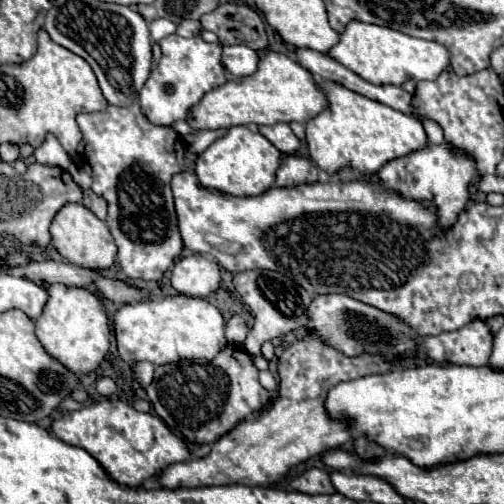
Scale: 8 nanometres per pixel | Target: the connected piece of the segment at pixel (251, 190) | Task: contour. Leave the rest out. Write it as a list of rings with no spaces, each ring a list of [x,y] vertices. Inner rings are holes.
[[[229,127],[227,133],[215,139],[195,161],[195,175],[207,189],[217,189],[229,195],[261,195],[275,183],[275,171],[281,163],[281,153],[261,135],[247,127]]]

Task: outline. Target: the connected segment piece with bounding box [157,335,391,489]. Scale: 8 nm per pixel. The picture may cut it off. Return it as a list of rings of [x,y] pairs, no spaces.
[[[303,337],[287,347],[279,357],[279,397],[261,409],[261,413],[241,421],[233,431],[213,443],[211,453],[195,459],[173,463],[157,475],[157,483],[163,489],[191,489],[211,485],[263,485],[279,483],[291,467],[307,461],[309,457],[323,455],[329,449],[341,447],[351,439],[349,425],[345,421],[331,421],[323,403],[329,389],[341,381],[359,379],[373,373],[385,373],[391,369],[379,355],[345,357],[337,349],[325,347],[317,337]]]

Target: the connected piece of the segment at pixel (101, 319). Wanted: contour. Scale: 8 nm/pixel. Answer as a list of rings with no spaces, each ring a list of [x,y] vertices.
[[[49,285],[49,299],[41,317],[35,321],[35,333],[45,351],[69,367],[75,375],[91,373],[99,367],[103,357],[109,351],[109,319],[101,299],[85,287],[65,287],[65,285]]]

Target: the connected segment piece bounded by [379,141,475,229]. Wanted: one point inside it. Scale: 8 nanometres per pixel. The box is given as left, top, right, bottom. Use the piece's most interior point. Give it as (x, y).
(441, 173)

